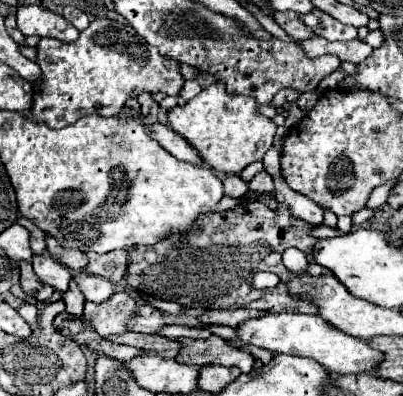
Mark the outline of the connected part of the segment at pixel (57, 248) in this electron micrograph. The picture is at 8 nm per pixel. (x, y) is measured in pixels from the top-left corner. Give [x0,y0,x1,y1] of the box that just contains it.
[45,235,87,271]

